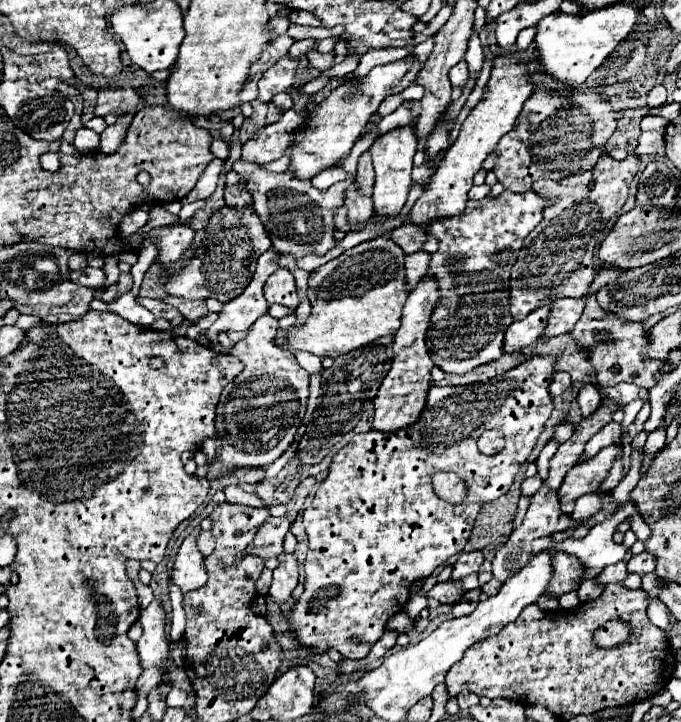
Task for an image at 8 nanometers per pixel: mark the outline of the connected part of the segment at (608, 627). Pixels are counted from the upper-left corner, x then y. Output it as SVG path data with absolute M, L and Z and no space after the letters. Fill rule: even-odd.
M611 621L611 623L605 623L603 627L599 627L593 635L595 639L595 645L599 647L619 647L619 643L627 643L627 637L631 633L631 627L627 627L627 623L621 623L621 621Z

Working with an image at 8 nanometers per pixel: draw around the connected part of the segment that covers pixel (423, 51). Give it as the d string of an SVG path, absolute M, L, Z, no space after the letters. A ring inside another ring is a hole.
M429 37L423 43L419 43L419 45L413 47L413 55L415 55L417 63L421 63L421 65L425 65L427 57L431 55L431 51L433 51L433 37Z

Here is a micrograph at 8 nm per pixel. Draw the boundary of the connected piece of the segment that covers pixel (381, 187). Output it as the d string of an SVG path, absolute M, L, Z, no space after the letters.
M411 125L397 127L381 137L375 139L369 153L373 157L373 169L375 169L375 187L373 187L373 203L375 203L375 215L377 217L397 217L407 201L407 193L411 187L411 167L413 167L413 155L417 151L417 137L411 129Z

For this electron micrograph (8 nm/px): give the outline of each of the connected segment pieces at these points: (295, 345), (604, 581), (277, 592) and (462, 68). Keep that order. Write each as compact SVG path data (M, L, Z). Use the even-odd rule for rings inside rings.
M375 237L321 265L309 277L309 319L301 327L279 331L277 345L289 351L309 351L319 357L335 359L375 341L377 337L393 335L399 329L401 307L407 299L403 261L405 253L399 245L389 237Z
M621 561L621 563L617 563L617 565L613 565L613 567L605 567L603 571L601 571L601 575L597 575L593 581L597 583L597 585L609 585L609 583L623 583L627 579L627 565L625 565L625 561Z
M281 555L279 567L273 571L273 581L267 593L267 601L273 605L281 605L289 599L291 591L297 587L297 559L295 555Z
M459 61L455 67L451 67L449 71L449 81L453 87L463 87L469 79L469 73L467 73L467 63L465 61Z

